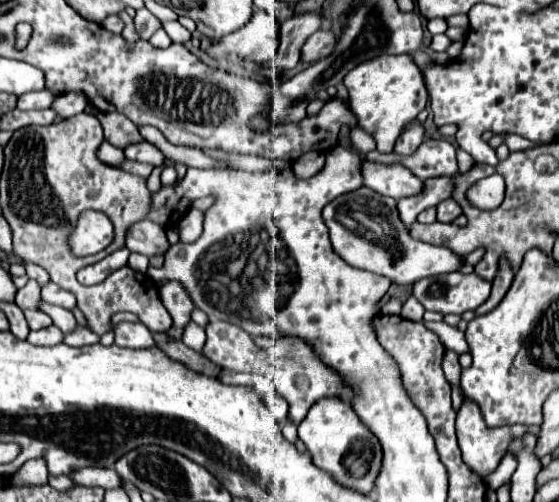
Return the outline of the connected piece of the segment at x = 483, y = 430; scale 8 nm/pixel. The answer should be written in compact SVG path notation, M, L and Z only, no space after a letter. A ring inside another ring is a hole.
M464 400L462 408L458 410L458 416L456 416L456 438L458 438L458 446L462 450L462 460L464 464L482 474L482 478L486 478L490 472L496 470L496 466L500 464L500 460L504 458L506 450L508 450L508 444L510 444L510 438L512 436L522 436L524 432L532 432L534 436L538 434L538 428L534 426L506 426L506 428L488 428L482 414L478 412L478 406L470 400Z

